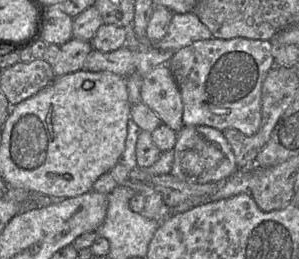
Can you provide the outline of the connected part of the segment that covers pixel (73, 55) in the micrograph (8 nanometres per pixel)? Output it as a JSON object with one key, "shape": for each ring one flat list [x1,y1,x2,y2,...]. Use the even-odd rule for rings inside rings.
{"shape":[[72,38,62,44,55,64,52,66,55,78,82,70,85,59,92,50,90,41]]}

